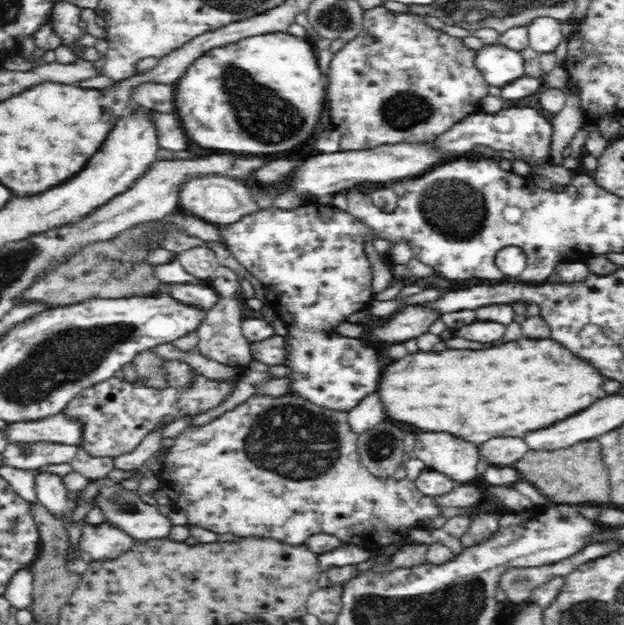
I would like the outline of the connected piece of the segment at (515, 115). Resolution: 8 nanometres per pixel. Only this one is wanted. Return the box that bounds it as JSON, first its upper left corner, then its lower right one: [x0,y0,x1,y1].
[438,107,557,165]

